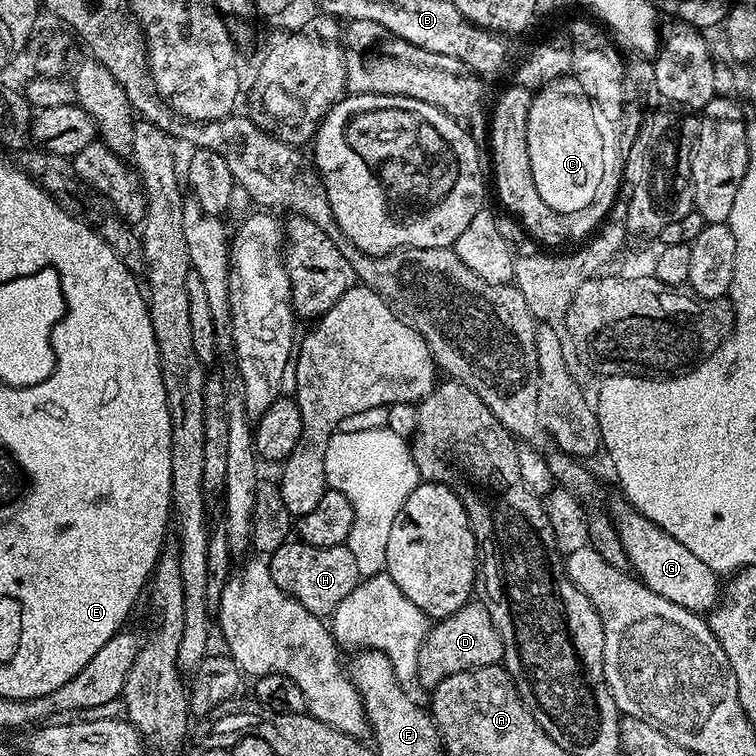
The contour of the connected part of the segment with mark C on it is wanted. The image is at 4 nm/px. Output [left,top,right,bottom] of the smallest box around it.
[490,74,604,214]

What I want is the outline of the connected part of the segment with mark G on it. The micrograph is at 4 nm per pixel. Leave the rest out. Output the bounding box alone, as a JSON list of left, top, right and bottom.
[608,498,722,614]

